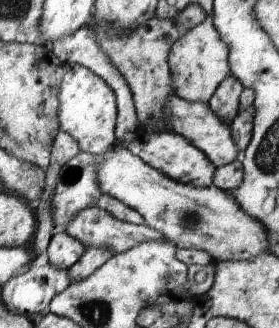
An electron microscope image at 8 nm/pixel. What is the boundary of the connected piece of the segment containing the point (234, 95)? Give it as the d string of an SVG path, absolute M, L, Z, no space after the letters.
M230 74L220 83L218 89L214 91L214 95L210 97L208 102L210 109L228 125L232 124L239 113L240 97L243 89L242 83Z

